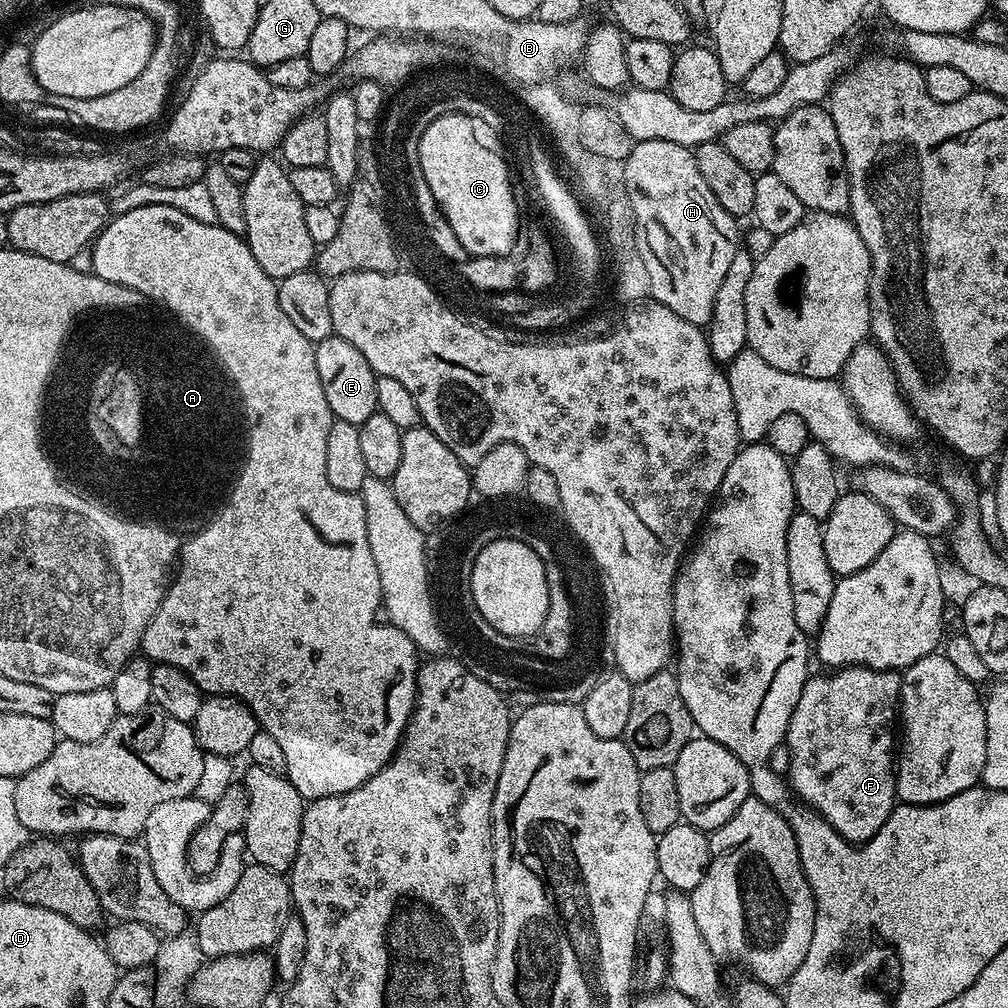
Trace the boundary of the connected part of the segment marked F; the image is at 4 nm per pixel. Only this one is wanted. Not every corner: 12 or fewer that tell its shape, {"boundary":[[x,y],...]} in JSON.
{"boundary":[[900,672],[809,675],[786,779],[849,844],[898,803]]}

